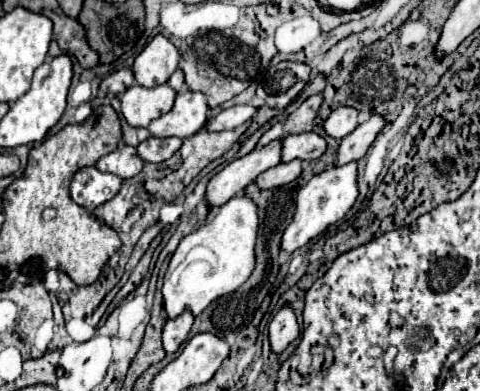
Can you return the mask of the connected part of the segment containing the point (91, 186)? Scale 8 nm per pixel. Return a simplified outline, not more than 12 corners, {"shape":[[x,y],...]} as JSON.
{"shape":[[83,167],[71,181],[71,199],[91,213],[113,199],[119,177]]}

